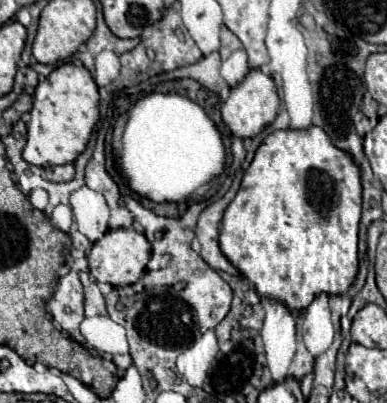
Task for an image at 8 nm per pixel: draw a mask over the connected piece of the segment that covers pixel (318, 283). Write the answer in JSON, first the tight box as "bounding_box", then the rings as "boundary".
{"bounding_box":[220,127,362,313],"boundary":[[[308,127],[308,129],[278,129],[274,133],[270,133],[262,145],[258,147],[250,167],[246,169],[240,189],[234,197],[234,201],[226,207],[224,217],[222,217],[222,225],[220,225],[220,249],[224,251],[224,255],[228,257],[228,261],[238,267],[238,271],[256,285],[258,295],[268,297],[272,295],[272,299],[280,299],[282,303],[286,303],[286,307],[294,313],[306,309],[312,299],[318,293],[328,293],[328,295],[336,295],[336,293],[346,293],[346,289],[352,285],[356,273],[358,273],[358,223],[360,223],[360,209],[362,209],[362,185],[360,185],[360,167],[356,165],[354,157],[342,149],[338,149],[332,139],[326,135],[326,131],[322,127]]]}

